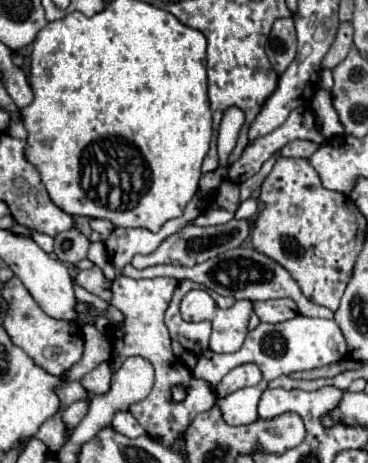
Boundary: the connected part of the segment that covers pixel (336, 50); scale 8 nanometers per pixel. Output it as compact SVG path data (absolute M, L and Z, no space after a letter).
M342 22L338 26L338 32L336 32L336 38L328 50L328 54L322 58L322 70L326 68L334 68L338 66L338 62L342 62L348 54L348 50L352 48L352 24L350 22Z

